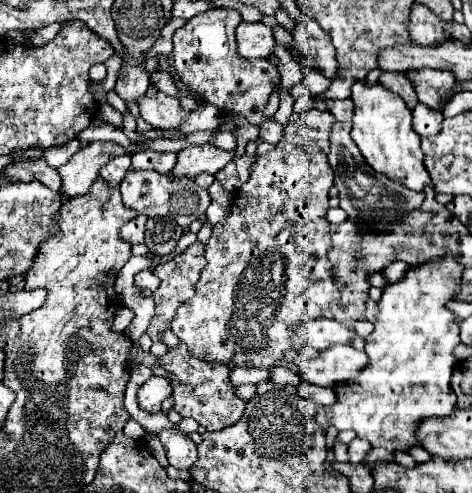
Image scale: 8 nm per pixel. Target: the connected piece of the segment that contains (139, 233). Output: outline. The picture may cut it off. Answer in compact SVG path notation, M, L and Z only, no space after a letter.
M136 216L134 220L126 222L120 228L120 238L128 244L140 244L144 240L144 224L146 224L146 216Z

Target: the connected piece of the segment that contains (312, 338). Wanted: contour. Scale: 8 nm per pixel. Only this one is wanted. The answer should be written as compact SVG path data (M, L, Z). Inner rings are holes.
M330 309L323 312L325 318L316 318L306 334L304 334L304 342L316 350L324 350L328 346L334 346L334 344L348 344L352 336L356 336L356 332L336 320L326 320L334 319L334 315Z

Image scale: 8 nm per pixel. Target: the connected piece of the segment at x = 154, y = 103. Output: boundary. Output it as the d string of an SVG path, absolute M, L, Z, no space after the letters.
M158 92L156 96L142 96L138 100L140 116L154 128L176 128L190 112L180 108L180 100L174 96L166 96Z

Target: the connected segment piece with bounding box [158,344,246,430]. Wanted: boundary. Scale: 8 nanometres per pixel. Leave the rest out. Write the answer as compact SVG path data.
M184 344L168 348L168 352L158 358L158 364L174 376L174 380L170 380L174 410L180 412L182 416L194 418L206 430L222 428L226 420L228 420L228 426L232 426L242 418L246 400L238 398L236 388L230 384L230 372L232 372L230 366L220 364L220 362L192 358L190 352L184 348Z

